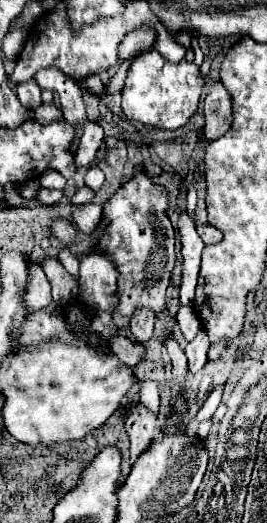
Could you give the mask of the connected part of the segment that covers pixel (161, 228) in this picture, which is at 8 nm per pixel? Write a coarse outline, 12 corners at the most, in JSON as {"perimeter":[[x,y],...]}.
{"perimeter":[[143,170],[103,204],[113,320],[155,314],[175,266],[167,194]]}

